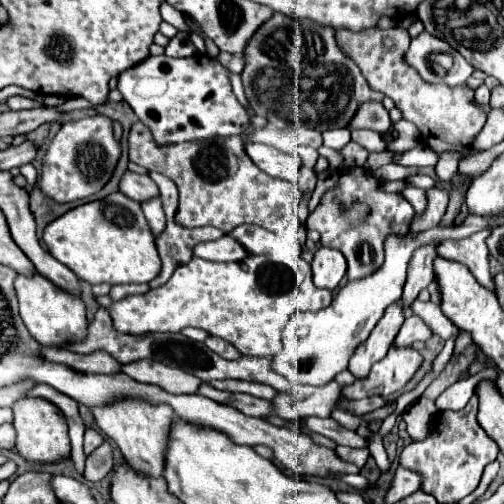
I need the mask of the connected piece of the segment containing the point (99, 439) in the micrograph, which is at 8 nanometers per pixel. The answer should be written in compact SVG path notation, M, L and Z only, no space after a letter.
M89 428L85 432L85 454L91 454L101 444L103 444L103 434L99 430L95 430L95 428Z

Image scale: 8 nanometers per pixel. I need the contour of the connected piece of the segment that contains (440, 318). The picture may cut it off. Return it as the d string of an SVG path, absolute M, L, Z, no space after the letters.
M414 301L409 308L411 308L413 314L421 316L421 318L425 320L425 324L429 324L429 328L431 328L433 332L437 332L443 340L449 340L449 338L453 338L453 336L455 336L455 338L459 336L459 330L443 316L439 305L431 301Z

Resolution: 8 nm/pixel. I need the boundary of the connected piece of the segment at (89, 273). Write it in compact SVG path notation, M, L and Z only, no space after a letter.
M113 192L103 200L93 200L65 212L65 216L59 216L53 224L45 226L43 242L53 258L89 284L141 284L151 282L161 270L153 232L139 202L129 200L121 192Z

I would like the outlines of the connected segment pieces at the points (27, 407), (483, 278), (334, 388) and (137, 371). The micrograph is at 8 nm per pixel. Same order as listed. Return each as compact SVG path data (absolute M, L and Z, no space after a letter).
M25 396L13 404L13 414L15 414L13 426L17 430L17 450L25 460L39 462L39 464L51 464L51 462L57 462L69 456L71 444L69 444L65 416L57 412L55 404L49 404L47 400L41 400L41 398Z
M483 230L483 232L475 232L471 238L463 238L459 242L445 242L437 248L437 254L441 258L449 258L449 260L465 264L481 286L485 286L487 290L495 290L493 278L489 274L489 258L487 258L489 252L485 246L487 236L489 236L489 232Z
M331 380L329 384L317 388L309 384L295 384L297 396L289 396L289 392L277 394L273 398L275 414L285 420L299 420L305 416L331 416L335 402L341 398L341 386Z
M139 360L125 364L121 372L125 372L131 378L137 378L139 382L157 384L171 394L193 394L201 384L197 376L191 376L181 368L171 368L163 362L153 362L153 360Z

